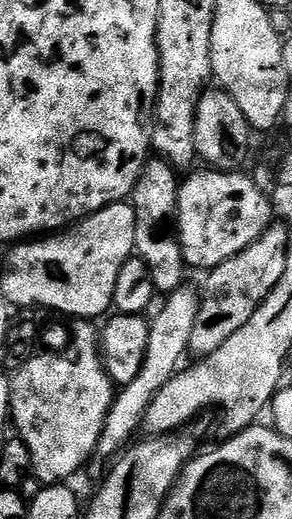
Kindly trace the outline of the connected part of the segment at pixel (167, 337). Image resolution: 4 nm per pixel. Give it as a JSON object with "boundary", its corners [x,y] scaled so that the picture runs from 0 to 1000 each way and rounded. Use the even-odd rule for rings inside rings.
{"boundary":[[[623,553],[603,565],[575,566],[568,580],[579,582],[541,599],[538,613],[521,613],[490,703],[476,707],[476,719],[462,723],[462,730],[449,730],[449,738],[435,738],[390,763],[387,780],[377,782],[360,807],[363,829],[455,827],[466,819],[479,821],[517,769],[610,719],[613,705],[623,701],[623,697],[616,699],[620,686],[637,686],[647,680],[654,630],[668,630],[668,607],[682,578],[671,563],[644,565],[640,557]]]}

